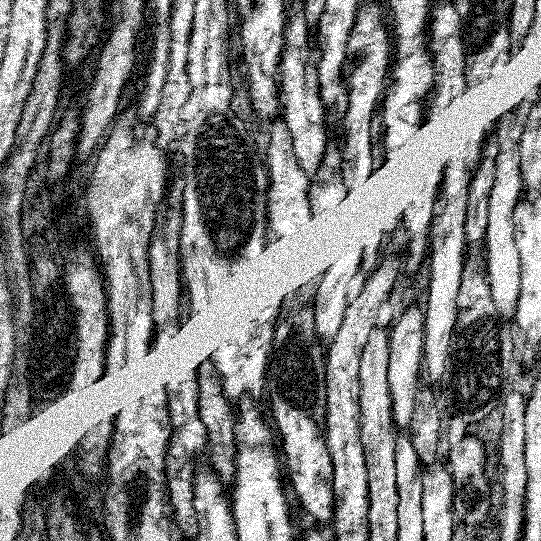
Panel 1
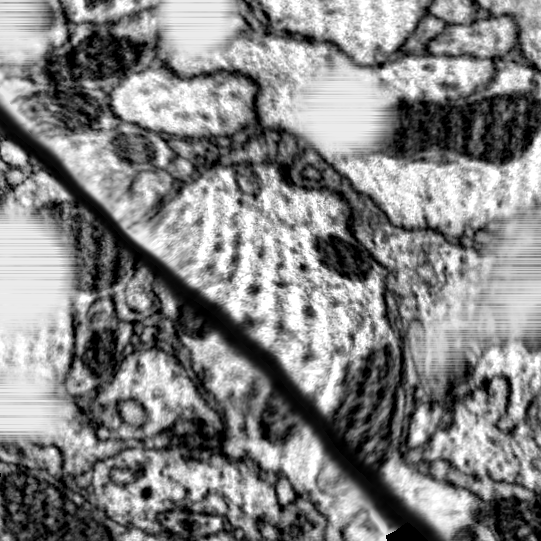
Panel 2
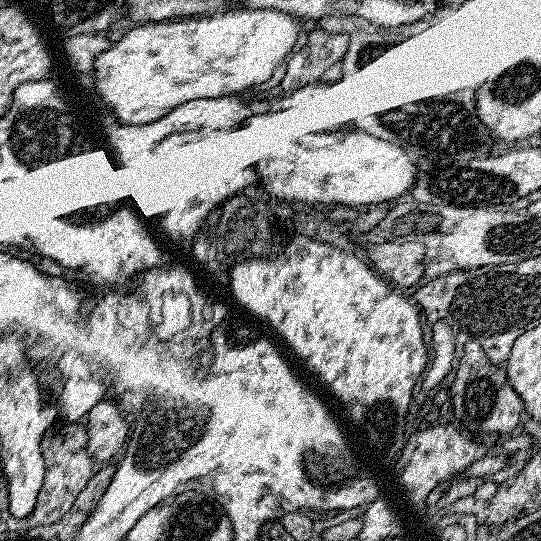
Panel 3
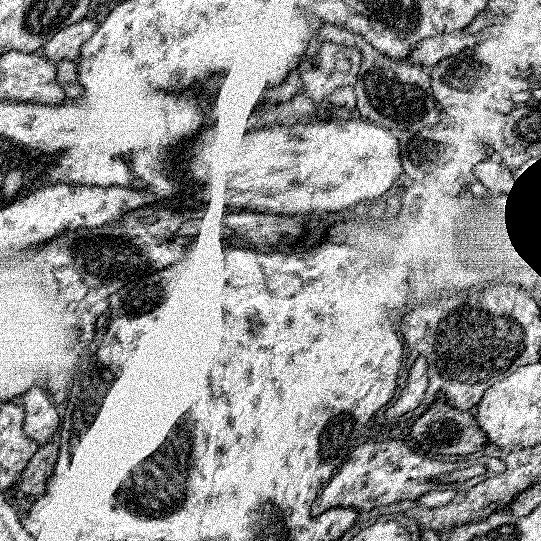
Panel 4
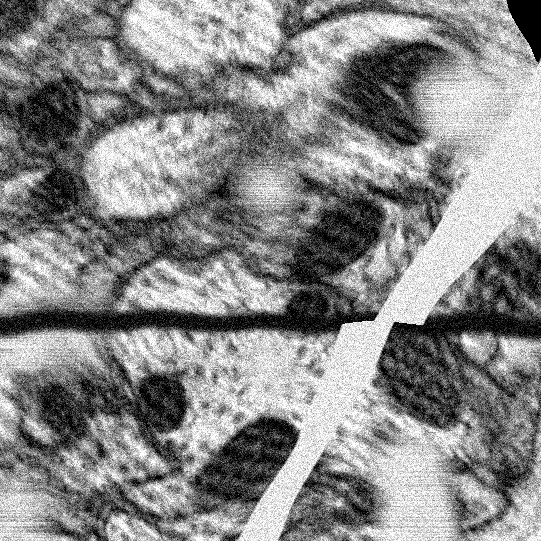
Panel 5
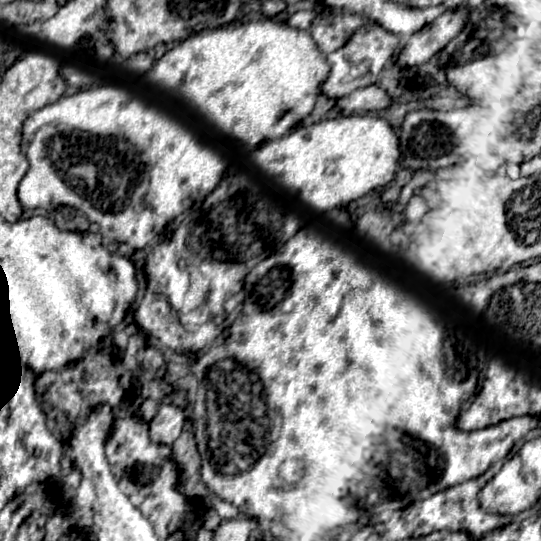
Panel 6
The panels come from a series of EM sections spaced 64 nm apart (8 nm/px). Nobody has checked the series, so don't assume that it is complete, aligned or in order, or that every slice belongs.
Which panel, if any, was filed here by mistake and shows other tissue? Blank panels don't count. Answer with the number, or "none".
1

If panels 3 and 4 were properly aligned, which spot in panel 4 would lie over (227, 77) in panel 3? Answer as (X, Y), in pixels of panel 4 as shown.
(187, 56)

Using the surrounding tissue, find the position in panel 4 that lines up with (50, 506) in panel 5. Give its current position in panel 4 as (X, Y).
(480, 494)

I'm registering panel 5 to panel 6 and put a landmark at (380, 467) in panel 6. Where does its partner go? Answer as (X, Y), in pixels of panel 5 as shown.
(261, 454)

